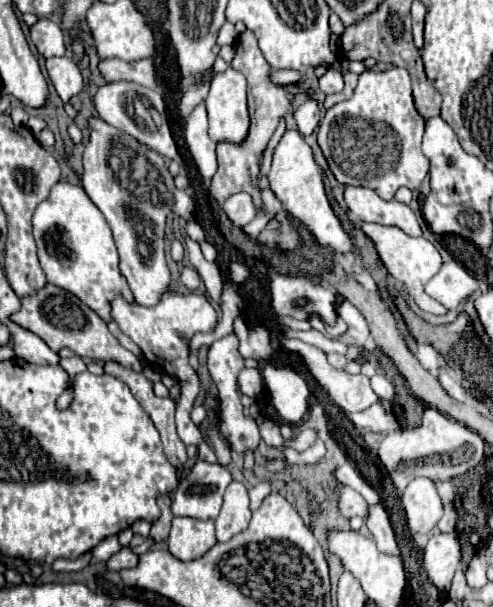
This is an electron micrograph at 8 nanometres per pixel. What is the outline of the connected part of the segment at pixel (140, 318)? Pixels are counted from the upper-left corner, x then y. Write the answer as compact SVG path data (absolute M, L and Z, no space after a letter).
M176 290L168 292L168 296L160 296L160 304L152 308L144 308L142 304L128 302L124 296L116 296L112 300L112 318L120 326L120 330L130 336L132 342L138 344L142 350L146 362L152 366L152 370L168 374L178 380L182 396L180 404L176 408L176 426L178 426L178 436L180 440L188 446L194 444L198 448L198 458L206 462L216 462L216 454L212 448L206 444L202 430L190 420L190 410L194 406L196 396L200 394L200 378L196 370L188 362L188 342L196 332L212 332L218 324L218 314L214 306L208 302L204 294L192 292L192 294L180 294Z

